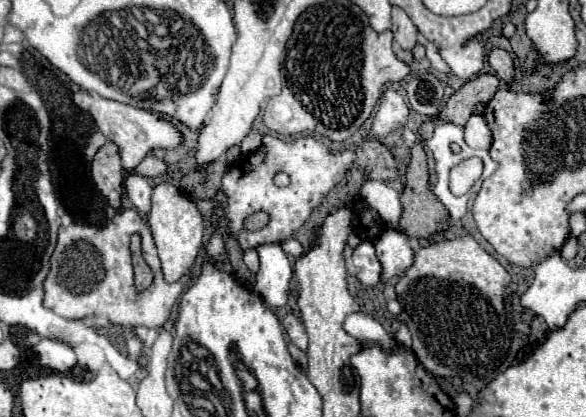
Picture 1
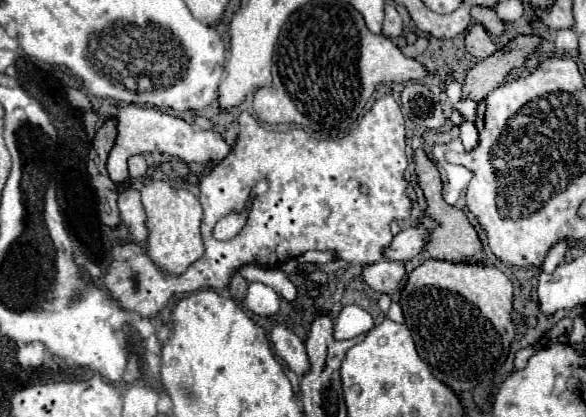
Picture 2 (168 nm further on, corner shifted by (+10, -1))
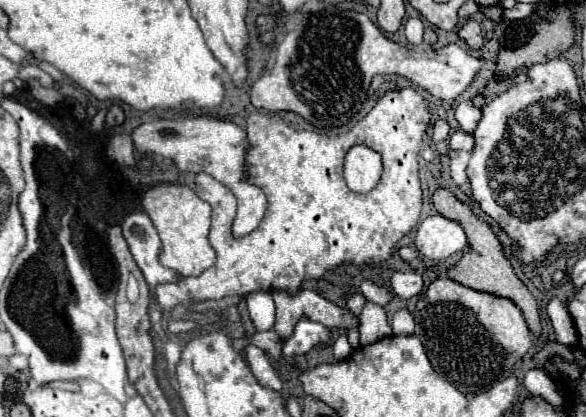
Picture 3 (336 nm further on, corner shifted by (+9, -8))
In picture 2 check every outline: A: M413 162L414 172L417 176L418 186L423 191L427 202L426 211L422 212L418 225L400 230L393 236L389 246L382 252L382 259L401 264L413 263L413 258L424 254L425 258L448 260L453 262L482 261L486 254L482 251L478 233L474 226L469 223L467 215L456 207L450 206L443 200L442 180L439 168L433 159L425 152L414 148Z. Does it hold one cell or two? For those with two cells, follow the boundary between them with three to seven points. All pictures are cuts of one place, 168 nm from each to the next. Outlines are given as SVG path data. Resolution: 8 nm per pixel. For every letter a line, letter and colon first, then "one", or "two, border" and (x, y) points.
A: two, border (418, 225), (420, 224), (427, 233), (423, 245), (423, 253)

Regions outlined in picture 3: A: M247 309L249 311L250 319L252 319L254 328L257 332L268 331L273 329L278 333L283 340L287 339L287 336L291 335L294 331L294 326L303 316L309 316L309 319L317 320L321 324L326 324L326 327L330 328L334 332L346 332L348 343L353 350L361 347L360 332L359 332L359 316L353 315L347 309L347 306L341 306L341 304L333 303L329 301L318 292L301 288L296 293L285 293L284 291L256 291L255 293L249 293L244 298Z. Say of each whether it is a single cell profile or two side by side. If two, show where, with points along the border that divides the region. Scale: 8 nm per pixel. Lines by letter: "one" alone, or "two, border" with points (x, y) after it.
A: two, border (271, 292), (275, 306), (273, 328)

